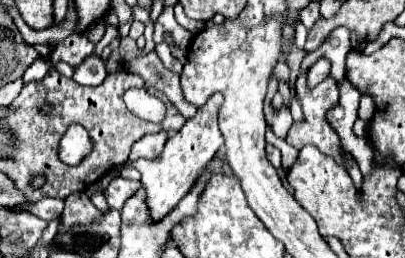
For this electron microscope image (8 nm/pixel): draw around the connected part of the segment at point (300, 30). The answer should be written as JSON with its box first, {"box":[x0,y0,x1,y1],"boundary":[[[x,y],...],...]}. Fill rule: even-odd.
{"box":[287,18,308,49],"boundary":[[[291,18],[287,20],[287,24],[294,29],[296,47],[303,49],[307,40],[308,29],[301,22],[295,22]]]}

